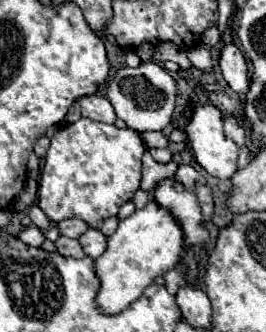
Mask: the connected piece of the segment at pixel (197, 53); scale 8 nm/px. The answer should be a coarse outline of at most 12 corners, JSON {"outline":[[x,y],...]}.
{"outline":[[209,48],[187,50],[191,64],[201,72],[213,72]]}

